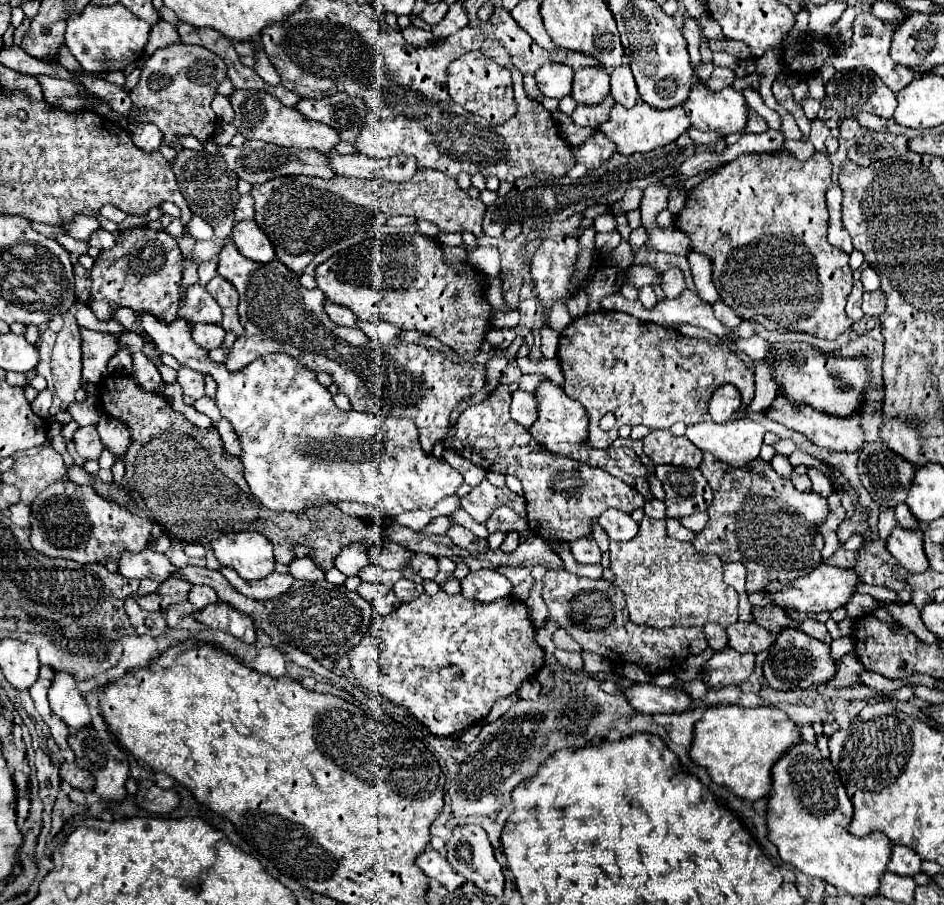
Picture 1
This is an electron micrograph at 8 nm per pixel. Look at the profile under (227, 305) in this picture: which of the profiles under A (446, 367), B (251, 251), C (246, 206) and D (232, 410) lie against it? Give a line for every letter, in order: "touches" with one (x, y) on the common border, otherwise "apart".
A: touches (238, 301)
B: apart
C: apart
D: apart

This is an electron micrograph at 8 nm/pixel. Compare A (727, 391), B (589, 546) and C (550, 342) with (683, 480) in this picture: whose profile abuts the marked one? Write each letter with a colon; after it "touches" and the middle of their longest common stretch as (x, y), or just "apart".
A: apart
B: apart
C: apart

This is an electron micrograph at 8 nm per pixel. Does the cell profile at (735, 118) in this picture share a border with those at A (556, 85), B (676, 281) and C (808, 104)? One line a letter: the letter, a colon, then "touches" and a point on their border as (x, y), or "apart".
A: apart
B: apart
C: apart

